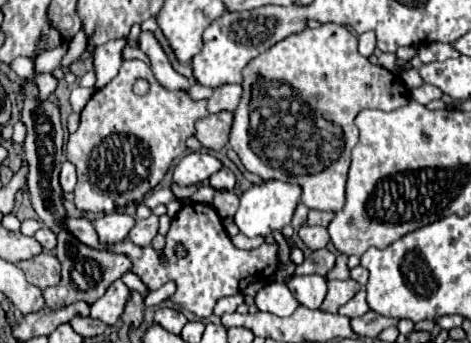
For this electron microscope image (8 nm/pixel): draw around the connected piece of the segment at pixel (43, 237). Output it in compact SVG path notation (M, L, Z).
M43 227L43 229L39 229L35 235L33 235L41 245L43 245L43 249L45 251L51 251L51 249L55 249L55 241L57 241L57 237L55 237L55 233L51 231L51 229L47 229L47 227Z

